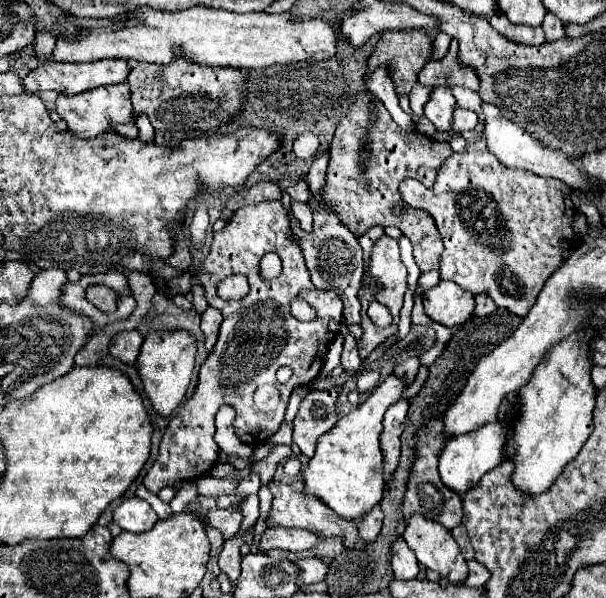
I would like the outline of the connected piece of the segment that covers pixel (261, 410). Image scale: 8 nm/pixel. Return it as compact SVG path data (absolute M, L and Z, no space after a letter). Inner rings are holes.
M263 200L263 202L257 202L253 206L245 206L231 216L231 220L227 222L227 226L221 232L215 232L211 252L201 262L201 268L195 272L195 278L201 282L201 286L205 286L205 298L207 298L209 306L215 306L221 310L223 324L221 324L219 340L217 340L213 352L207 356L207 360L203 362L203 366L199 370L199 384L195 388L193 398L187 400L183 410L175 418L171 418L171 422L167 424L167 430L165 430L163 440L161 440L157 464L153 464L151 470L147 472L147 476L143 478L143 486L147 490L151 490L153 494L157 494L165 486L173 486L175 482L195 480L195 478L201 478L213 470L213 466L217 464L217 458L219 458L219 446L215 442L215 424L213 422L215 422L215 412L223 404L229 404L237 410L235 434L239 436L241 442L255 446L257 436L259 436L259 444L265 444L283 424L291 390L295 386L313 382L315 376L321 372L323 356L327 354L329 342L341 330L343 302L335 292L317 290L313 286L313 282L309 278L309 270L303 262L303 252L301 252L301 248L293 236L295 234L291 230L291 212L285 210L281 200ZM267 252L277 252L283 260L283 272L281 272L281 276L277 276L273 280L265 280L259 274L259 262ZM231 274L243 274L249 278L251 290L239 302L227 302L227 300L221 300L217 296L219 280L227 278ZM295 298L303 298L305 302L309 302L315 308L317 316L309 322L297 320L289 310L289 304ZM281 366L289 366L293 370L293 376L287 384L281 384L275 378L275 372Z

